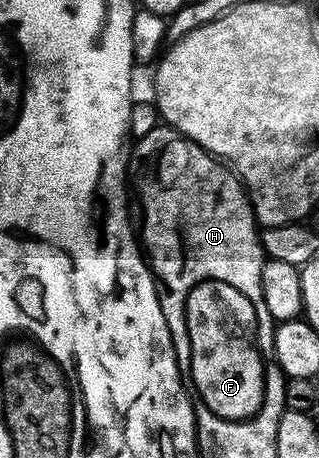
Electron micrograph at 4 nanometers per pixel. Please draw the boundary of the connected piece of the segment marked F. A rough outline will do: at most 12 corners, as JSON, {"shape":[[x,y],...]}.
{"shape":[[227,281],[185,302],[197,397],[242,422],[263,406],[255,306]]}

